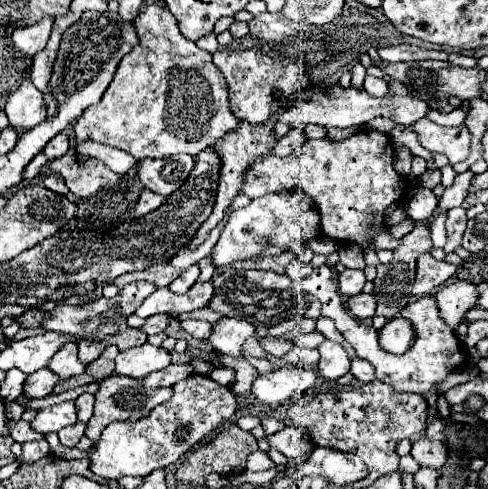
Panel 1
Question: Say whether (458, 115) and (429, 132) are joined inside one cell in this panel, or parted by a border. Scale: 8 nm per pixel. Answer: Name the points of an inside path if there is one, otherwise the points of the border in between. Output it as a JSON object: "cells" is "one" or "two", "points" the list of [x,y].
{"cells":"two","points":[[426,118],[441,126],[460,126],[465,124]]}

